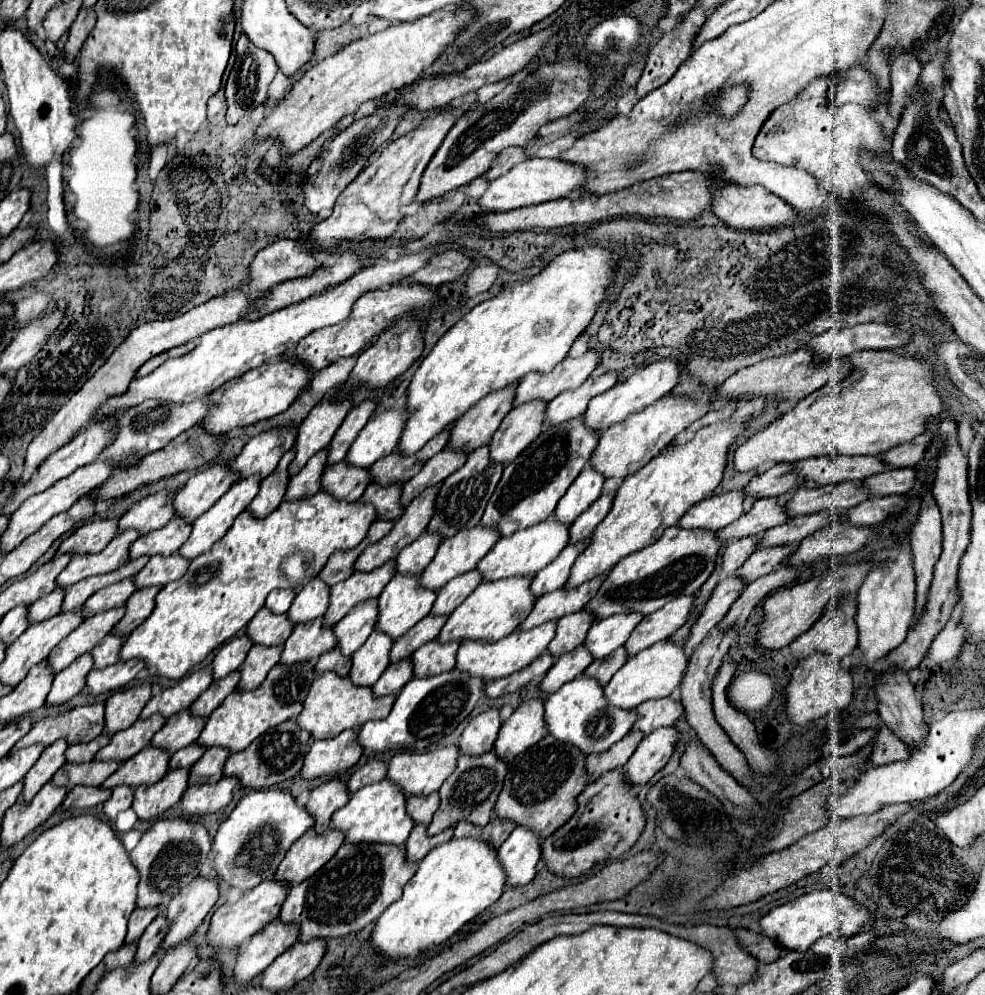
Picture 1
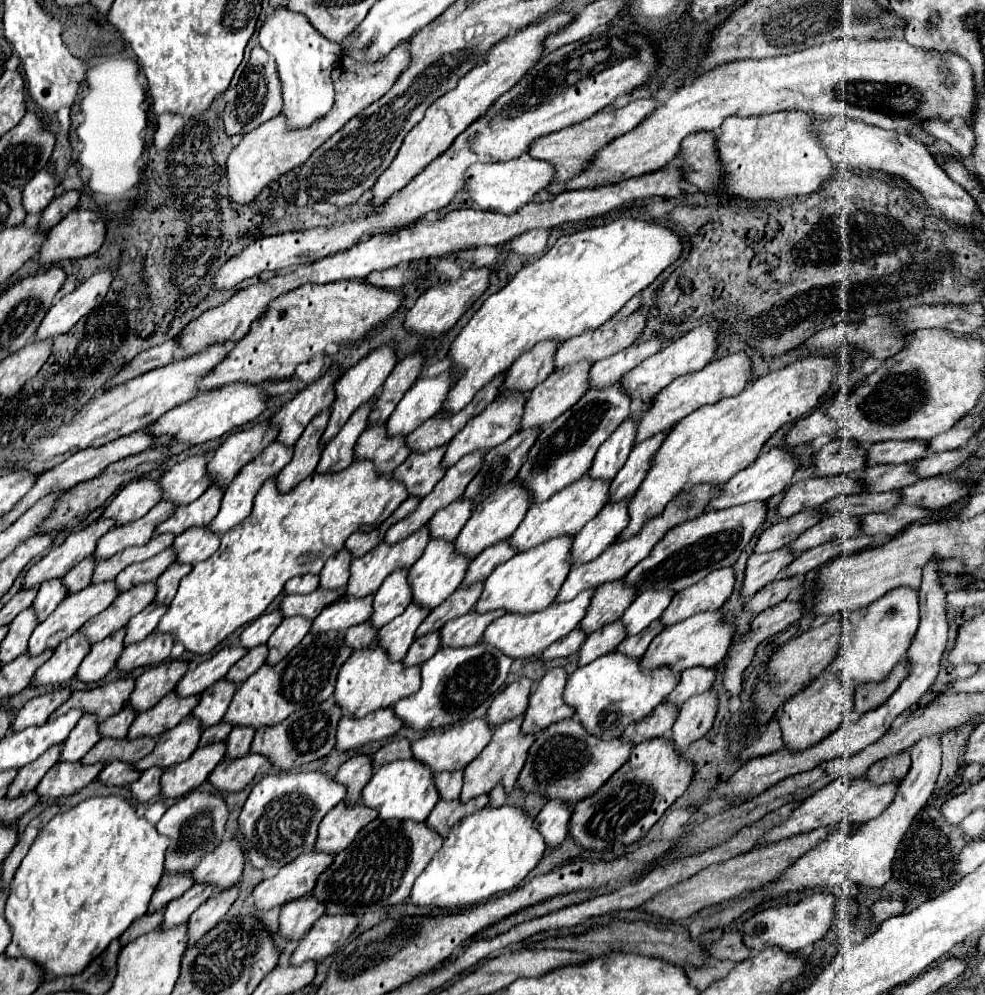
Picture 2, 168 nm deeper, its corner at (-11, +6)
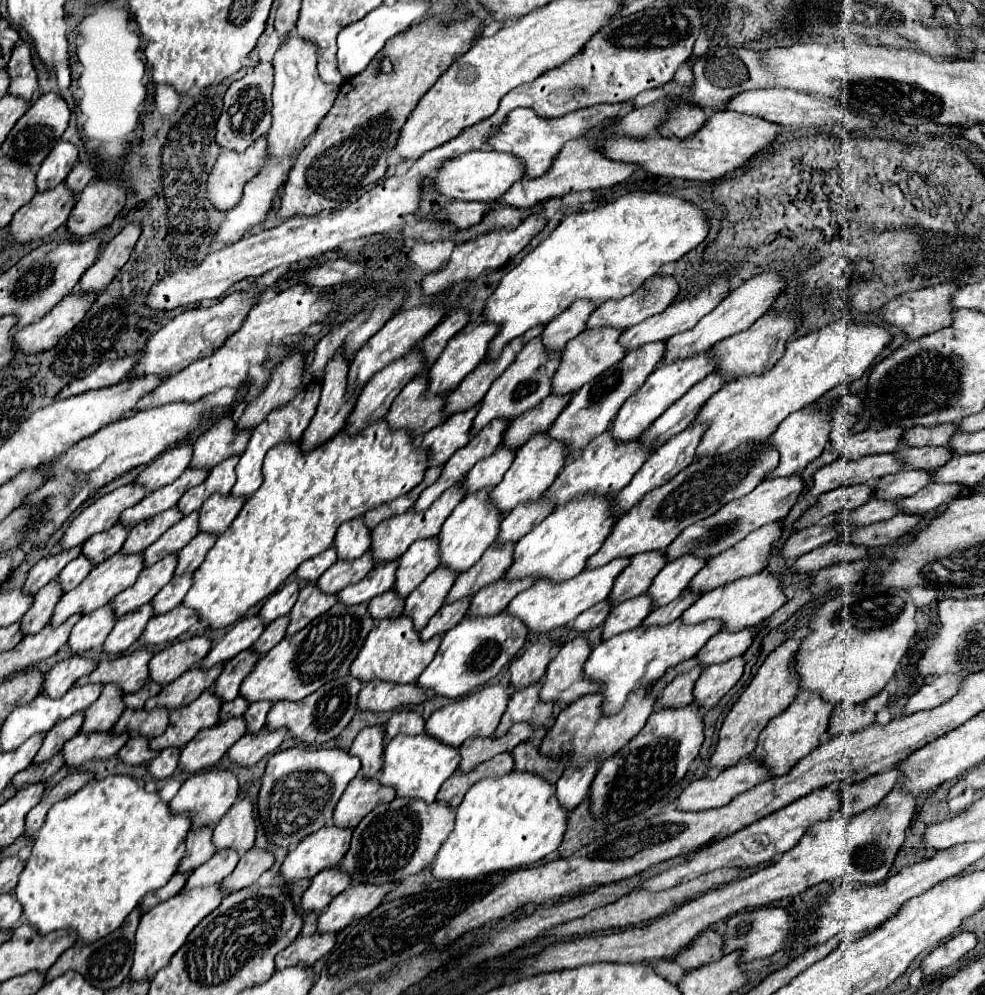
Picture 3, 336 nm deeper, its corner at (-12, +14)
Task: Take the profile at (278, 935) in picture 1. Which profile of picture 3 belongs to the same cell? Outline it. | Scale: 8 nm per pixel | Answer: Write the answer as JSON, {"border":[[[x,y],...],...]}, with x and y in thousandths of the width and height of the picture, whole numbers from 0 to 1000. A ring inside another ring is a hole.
{"border":[[[333,871],[325,875],[319,883],[317,889],[311,893],[307,902],[307,914],[309,916],[329,916],[329,912],[349,893],[355,891],[357,885],[353,885],[351,877],[345,877],[345,873]]]}

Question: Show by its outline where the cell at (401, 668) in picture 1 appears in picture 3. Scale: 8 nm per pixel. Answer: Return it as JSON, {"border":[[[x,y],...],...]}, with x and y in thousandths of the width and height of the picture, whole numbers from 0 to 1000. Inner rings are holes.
{"border":[[[469,600],[461,606],[453,606],[447,610],[447,614],[435,624],[435,628],[426,634],[428,642],[437,642],[445,636],[453,636],[457,634],[461,628],[465,628],[471,620],[473,620],[473,614],[475,614],[475,608],[477,608],[477,602],[479,600]]]}

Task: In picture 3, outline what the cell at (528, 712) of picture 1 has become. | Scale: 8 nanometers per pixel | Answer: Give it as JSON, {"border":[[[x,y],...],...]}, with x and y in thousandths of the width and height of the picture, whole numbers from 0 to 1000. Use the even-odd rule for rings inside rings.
{"border":[[[585,640],[577,644],[556,668],[548,703],[581,707],[597,696],[605,696],[609,692],[609,686],[593,678],[593,666],[599,656],[601,650],[595,640]]]}

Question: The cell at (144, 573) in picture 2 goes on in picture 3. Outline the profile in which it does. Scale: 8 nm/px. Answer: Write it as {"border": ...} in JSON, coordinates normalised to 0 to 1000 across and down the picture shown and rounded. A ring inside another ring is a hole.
{"border":[[[201,514],[189,518],[185,524],[175,528],[160,544],[156,544],[148,554],[146,554],[146,566],[148,570],[160,566],[164,560],[171,556],[183,554],[187,548],[191,548],[199,538],[201,538]]]}

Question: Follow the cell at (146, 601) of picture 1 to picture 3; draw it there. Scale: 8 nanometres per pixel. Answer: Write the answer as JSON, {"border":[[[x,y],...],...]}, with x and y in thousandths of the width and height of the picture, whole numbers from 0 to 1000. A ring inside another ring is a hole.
{"border":[[[203,534],[203,536],[181,556],[179,578],[181,578],[181,576],[197,576],[197,574],[205,568],[211,552],[213,552],[217,546],[219,546],[219,538],[215,538],[215,536],[205,536],[205,534]]]}

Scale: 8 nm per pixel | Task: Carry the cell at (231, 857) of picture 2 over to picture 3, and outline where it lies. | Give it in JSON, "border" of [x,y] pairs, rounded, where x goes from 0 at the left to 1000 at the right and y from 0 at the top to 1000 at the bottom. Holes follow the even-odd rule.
{"border":[[[250,801],[250,803],[240,805],[231,813],[231,817],[219,827],[215,845],[221,853],[238,851],[238,853],[242,853],[242,857],[248,857],[258,849],[258,841],[260,841],[258,809]]]}

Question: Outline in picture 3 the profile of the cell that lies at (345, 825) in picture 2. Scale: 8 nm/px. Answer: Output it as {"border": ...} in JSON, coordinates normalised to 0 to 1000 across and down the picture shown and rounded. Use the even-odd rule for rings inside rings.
{"border":[[[368,779],[357,783],[353,793],[339,815],[339,829],[343,831],[361,831],[374,815],[386,807],[394,807],[402,801],[402,795],[396,789],[386,789],[384,783],[370,785]]]}

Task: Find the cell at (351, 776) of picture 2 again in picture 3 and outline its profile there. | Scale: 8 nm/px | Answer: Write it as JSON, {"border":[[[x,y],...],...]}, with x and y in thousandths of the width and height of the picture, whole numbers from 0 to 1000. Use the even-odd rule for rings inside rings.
{"border":[[[376,729],[370,731],[357,751],[355,757],[365,761],[368,765],[368,779],[370,781],[384,781],[388,773],[388,759],[390,759],[390,731],[388,729]]]}

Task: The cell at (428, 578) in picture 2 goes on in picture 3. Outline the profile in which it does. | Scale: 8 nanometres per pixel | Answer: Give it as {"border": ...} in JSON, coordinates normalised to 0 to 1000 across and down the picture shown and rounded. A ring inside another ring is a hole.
{"border":[[[499,489],[487,491],[483,495],[475,495],[475,499],[471,499],[467,504],[467,508],[451,524],[449,534],[445,538],[449,568],[455,568],[467,576],[475,574],[489,560],[493,550],[497,550],[504,544],[504,540],[508,536],[508,524],[512,522],[512,518],[504,516],[504,512],[499,512],[499,508],[495,508],[497,493],[499,493]]]}

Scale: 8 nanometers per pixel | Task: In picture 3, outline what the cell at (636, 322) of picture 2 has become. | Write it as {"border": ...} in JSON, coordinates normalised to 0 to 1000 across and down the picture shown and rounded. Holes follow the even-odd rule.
{"border":[[[664,276],[654,286],[650,286],[646,294],[640,294],[638,298],[634,298],[634,303],[617,303],[617,307],[609,307],[597,321],[597,331],[605,331],[605,329],[638,331],[642,327],[648,327],[650,323],[674,313],[686,301],[688,292],[690,292],[690,286],[682,276]]]}

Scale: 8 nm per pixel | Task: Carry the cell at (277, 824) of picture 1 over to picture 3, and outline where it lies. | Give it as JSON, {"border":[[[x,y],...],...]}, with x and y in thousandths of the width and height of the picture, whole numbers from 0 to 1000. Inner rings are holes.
{"border":[[[294,751],[278,757],[272,763],[262,801],[262,819],[272,845],[276,849],[298,853],[311,839],[329,831],[333,823],[337,823],[339,811],[345,805],[351,789],[363,779],[363,775],[365,763],[357,761],[345,751]]]}

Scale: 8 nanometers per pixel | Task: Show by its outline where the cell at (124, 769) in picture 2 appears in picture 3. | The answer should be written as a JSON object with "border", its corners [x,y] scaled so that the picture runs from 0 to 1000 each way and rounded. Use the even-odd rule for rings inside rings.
{"border":[[[136,739],[130,743],[130,747],[122,753],[122,763],[126,763],[128,767],[134,767],[134,769],[144,769],[144,767],[150,767],[154,765],[160,755],[154,755],[150,751],[150,743],[144,741],[144,739]]]}

